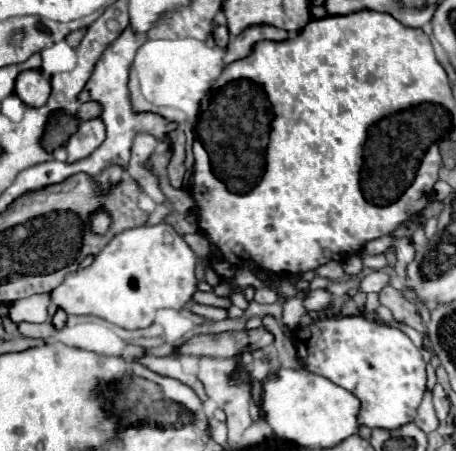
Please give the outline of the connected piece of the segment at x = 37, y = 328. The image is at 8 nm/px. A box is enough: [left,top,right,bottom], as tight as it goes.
[18,322,56,340]

